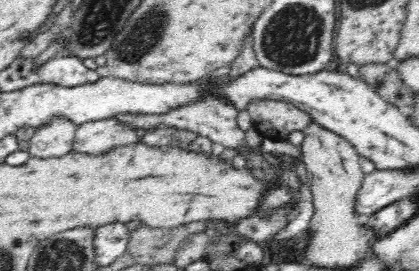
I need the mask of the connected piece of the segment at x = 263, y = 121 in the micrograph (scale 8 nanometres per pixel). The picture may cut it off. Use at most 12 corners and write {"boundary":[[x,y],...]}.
{"boundary":[[292,103],[247,106],[264,139],[287,139],[314,120]]}

